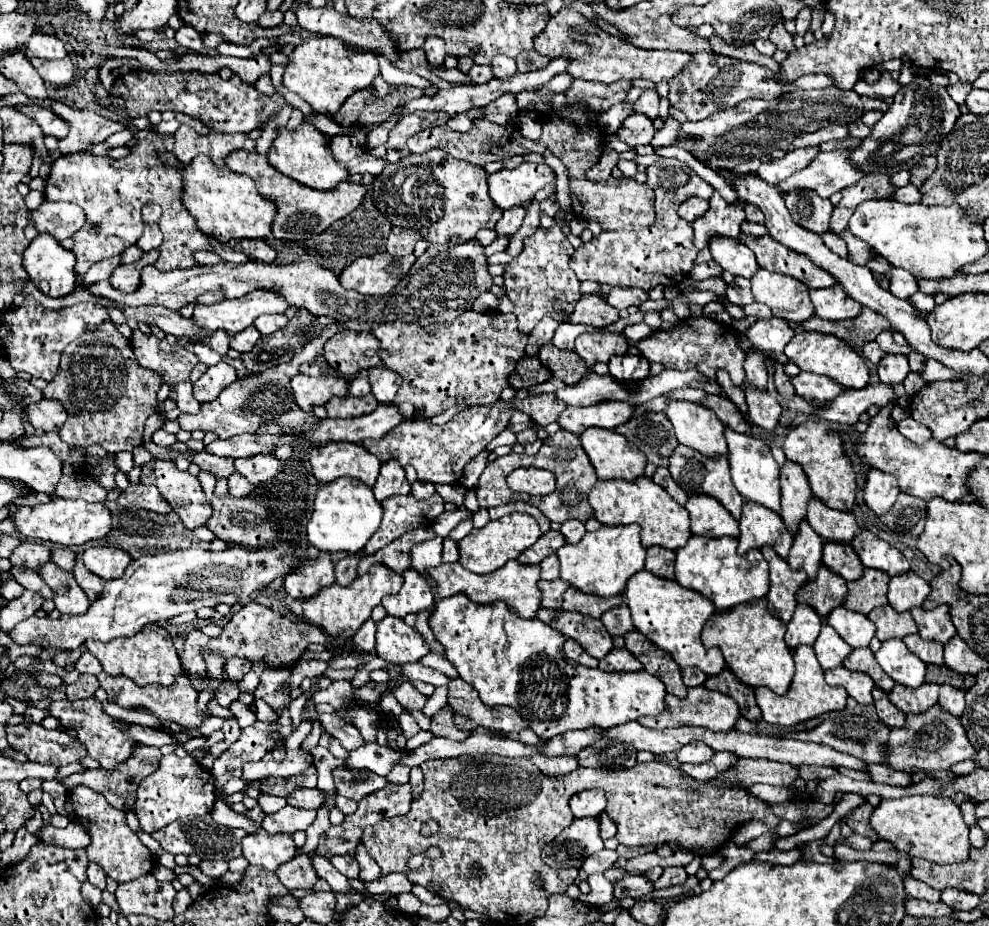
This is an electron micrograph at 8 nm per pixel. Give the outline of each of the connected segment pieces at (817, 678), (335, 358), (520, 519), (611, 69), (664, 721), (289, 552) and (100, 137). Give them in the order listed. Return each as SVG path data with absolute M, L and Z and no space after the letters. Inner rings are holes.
M810 645L796 647L794 649L794 659L796 659L796 675L794 675L786 695L776 695L768 687L758 687L756 689L756 703L762 711L762 719L768 721L768 723L776 723L776 725L796 725L798 721L812 719L820 713L844 709L848 695L840 687L830 687L824 681L824 671L822 671L822 667L818 667L814 649Z
M340 331L324 345L324 357L330 367L338 369L342 375L354 377L362 369L378 367L382 361L378 355L366 357L364 351L380 349L378 339L370 331Z
M510 513L502 519L490 521L482 529L472 529L470 535L466 535L462 541L458 541L460 549L460 565L472 573L492 573L500 569L508 559L516 559L524 549L532 547L540 539L542 531L536 523L536 519L528 513Z
M564 7L558 15L554 15L546 29L534 39L534 49L548 57L568 57L568 73L576 79L600 81L600 83L614 83L618 79L648 79L652 83L670 81L686 63L690 63L692 55L684 51L646 51L638 49L630 43L620 41L618 37L594 27L572 7Z
M690 687L688 695L684 699L678 699L676 695L666 695L666 705L668 705L668 709L664 713L660 713L658 717L642 717L642 719L638 719L638 723L642 723L644 727L650 727L650 729L698 725L698 727L708 727L710 731L728 731L728 729L734 729L736 721L740 719L738 703L734 703L734 699L730 699L718 691L710 691L706 687Z
M294 533L294 535L284 535L282 537L286 543L280 543L278 547L266 547L266 549L244 549L244 547L234 547L232 551L168 551L168 553L156 553L156 555L142 555L134 559L128 569L124 571L122 577L114 581L104 583L102 595L90 605L90 609L82 615L60 615L58 619L52 617L38 617L32 615L30 619L24 619L10 631L10 639L18 645L40 645L48 649L78 649L86 639L94 641L112 641L118 637L132 637L136 635L144 625L148 623L158 623L172 619L180 613L186 611L198 611L200 607L214 607L220 603L226 605L236 605L236 603L246 603L252 599L254 591L260 591L268 583L272 583L278 577L284 577L286 573L294 571L300 565L302 555L294 551L312 551L310 543L306 541L304 533Z
M54 103L52 111L70 123L70 133L64 139L60 139L60 143L58 143L62 155L86 151L86 147L90 143L104 141L112 133L126 129L126 125L120 121L102 117L88 109L72 109L64 103Z

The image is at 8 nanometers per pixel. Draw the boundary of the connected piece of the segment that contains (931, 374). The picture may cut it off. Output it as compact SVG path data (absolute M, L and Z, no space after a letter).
M926 359L926 367L922 369L920 377L922 377L924 381L940 381L940 379L946 381L946 379L954 379L956 373L950 371L948 367L942 367L942 363L938 363L938 361L934 361L934 359Z

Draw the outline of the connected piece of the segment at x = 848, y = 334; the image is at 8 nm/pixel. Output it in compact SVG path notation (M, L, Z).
M862 307L862 313L858 315L858 319L828 321L828 319L818 319L818 315L814 315L810 321L804 323L804 329L832 333L832 335L844 339L846 343L862 347L864 343L874 341L880 331L890 329L890 323L886 321L886 317L878 315L876 311L870 311L868 307Z

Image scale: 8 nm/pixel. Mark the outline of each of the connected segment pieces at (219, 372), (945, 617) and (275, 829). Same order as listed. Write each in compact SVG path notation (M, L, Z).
M218 363L214 367L208 367L208 371L194 383L194 397L204 403L210 399L216 399L224 387L228 387L232 381L236 381L236 369L228 363Z
M938 605L930 611L914 607L910 609L910 613L918 625L918 633L922 639L936 639L940 643L946 643L952 635L956 635L954 623L950 623L950 607L946 605Z
M286 805L280 811L266 815L262 827L268 833L296 833L296 831L306 831L314 819L316 811L302 811L300 807Z

